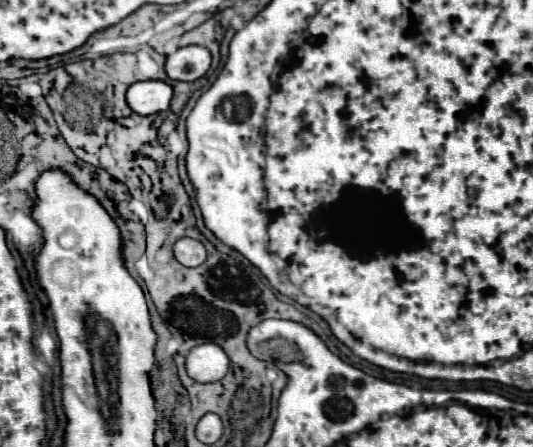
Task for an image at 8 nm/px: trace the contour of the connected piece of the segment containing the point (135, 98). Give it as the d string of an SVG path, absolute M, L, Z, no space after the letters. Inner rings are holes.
M139 81L127 89L127 105L137 115L153 115L169 109L173 89L163 81Z

